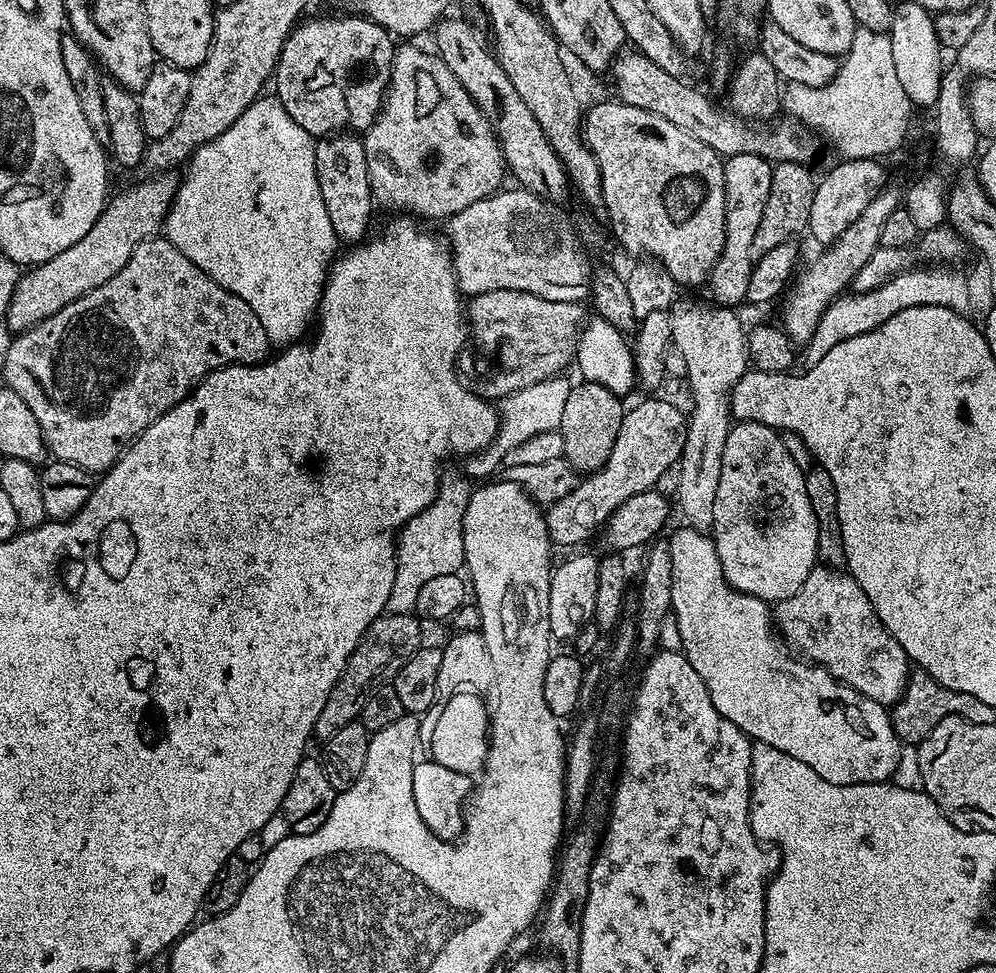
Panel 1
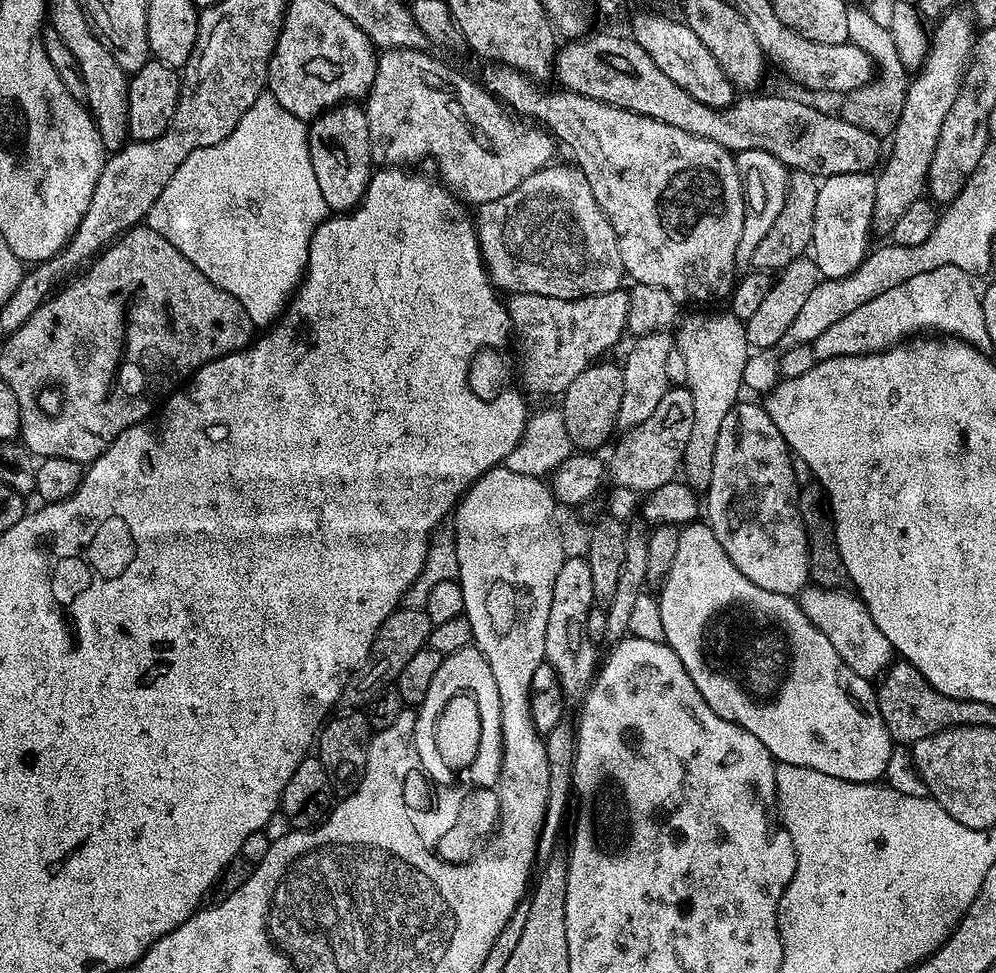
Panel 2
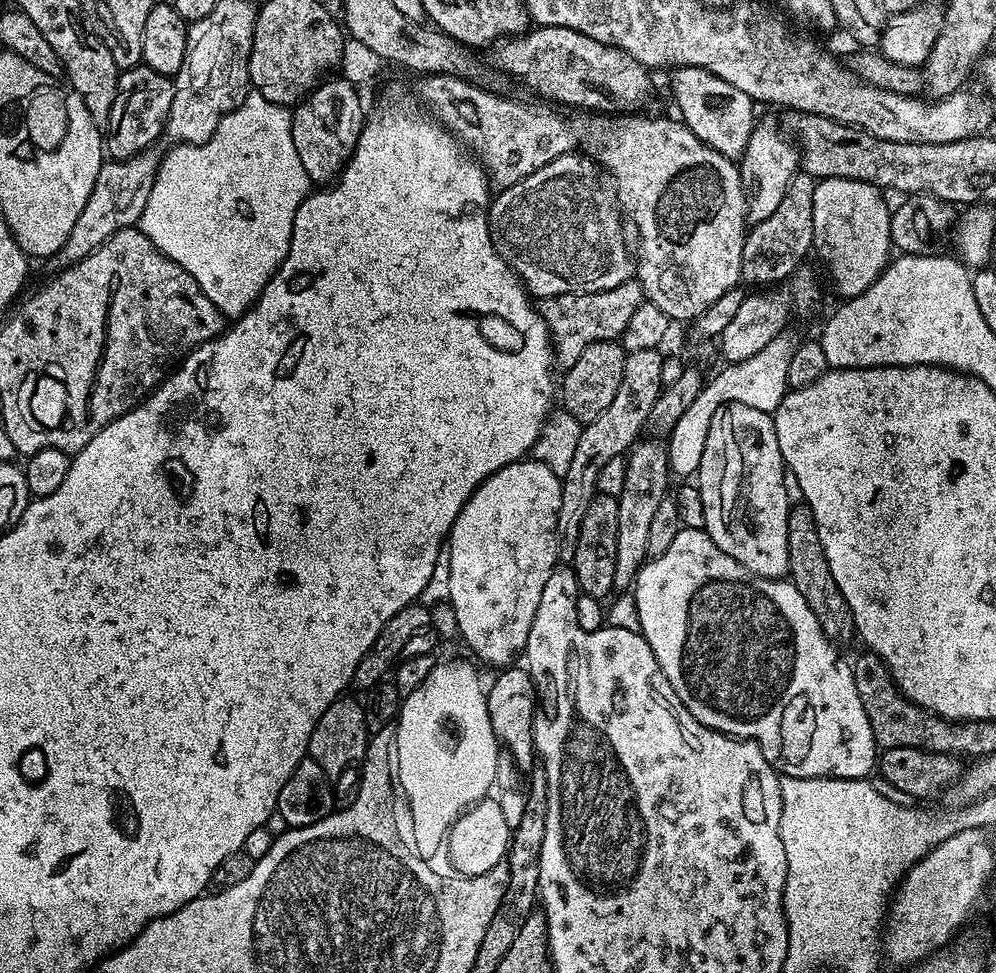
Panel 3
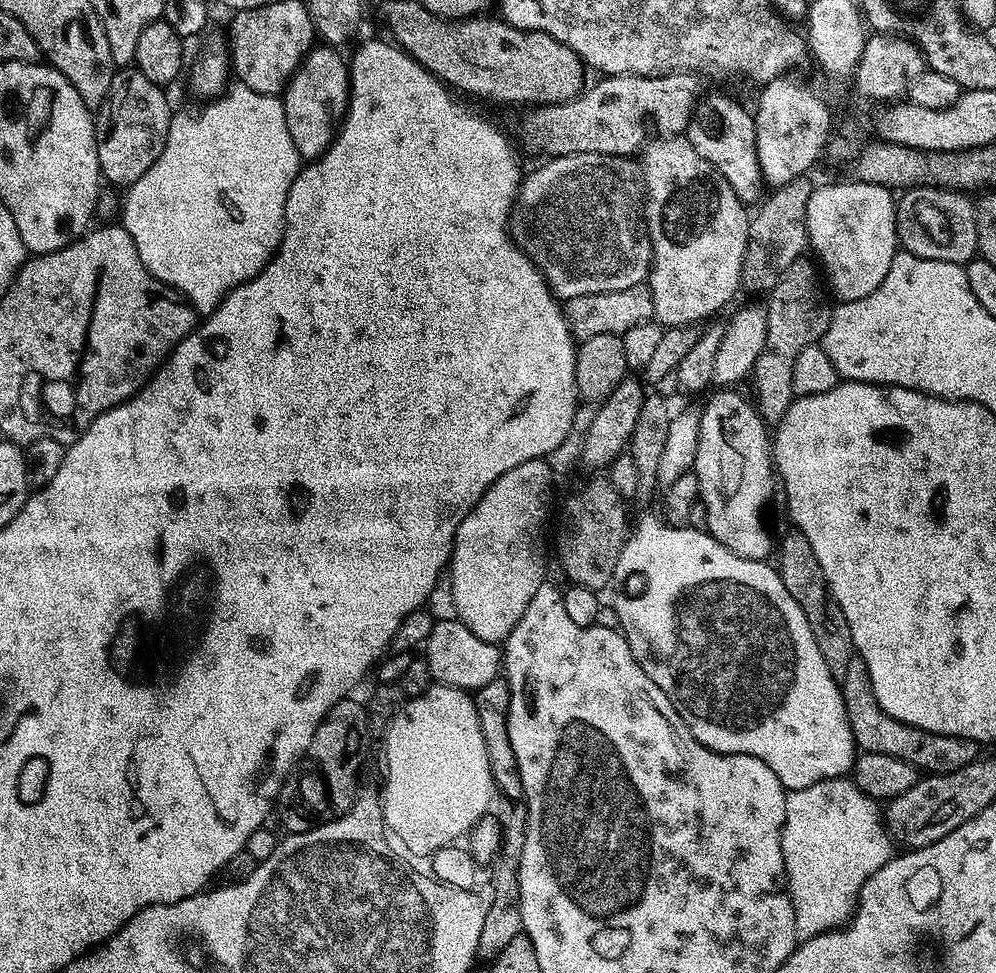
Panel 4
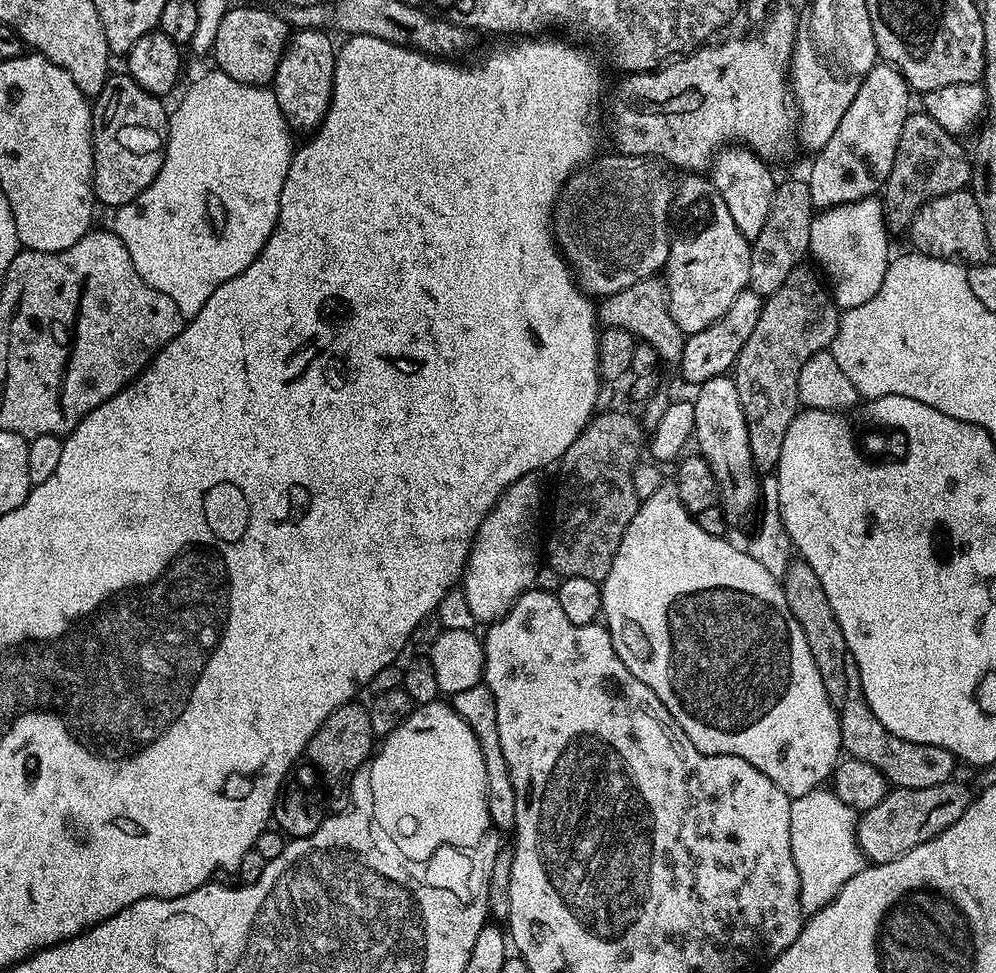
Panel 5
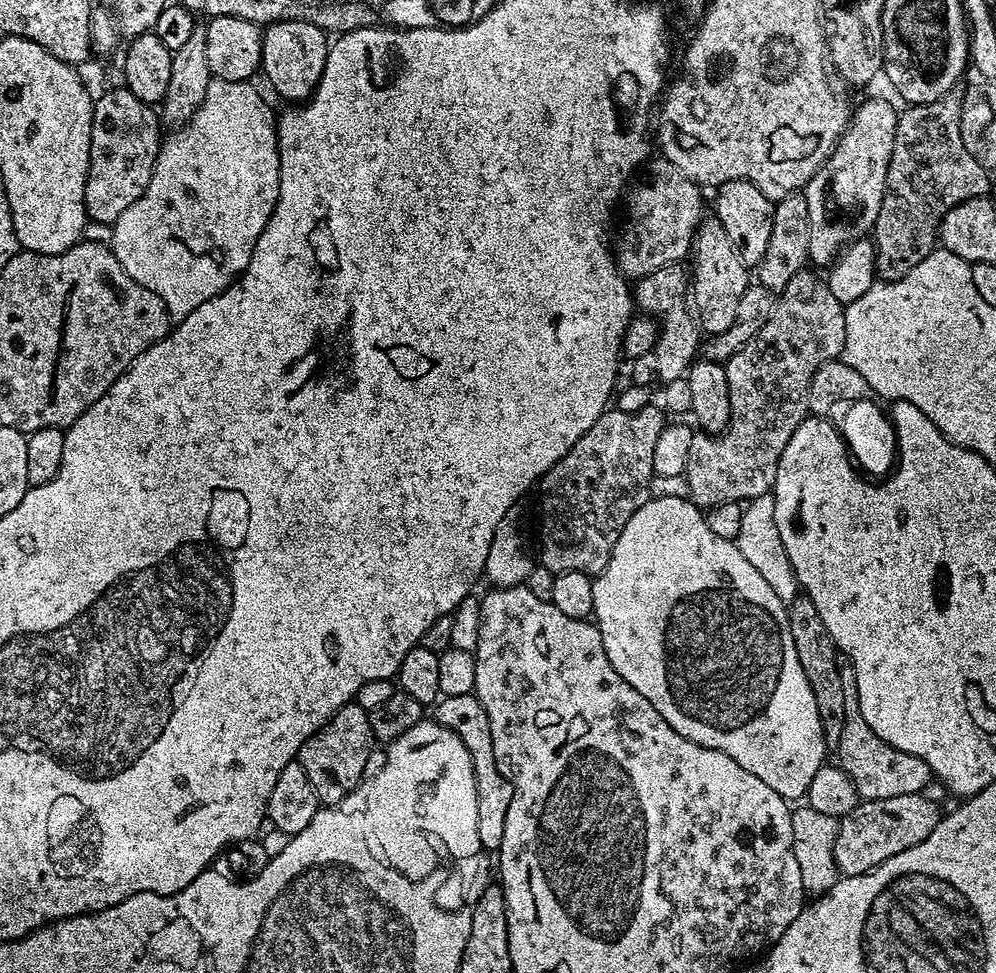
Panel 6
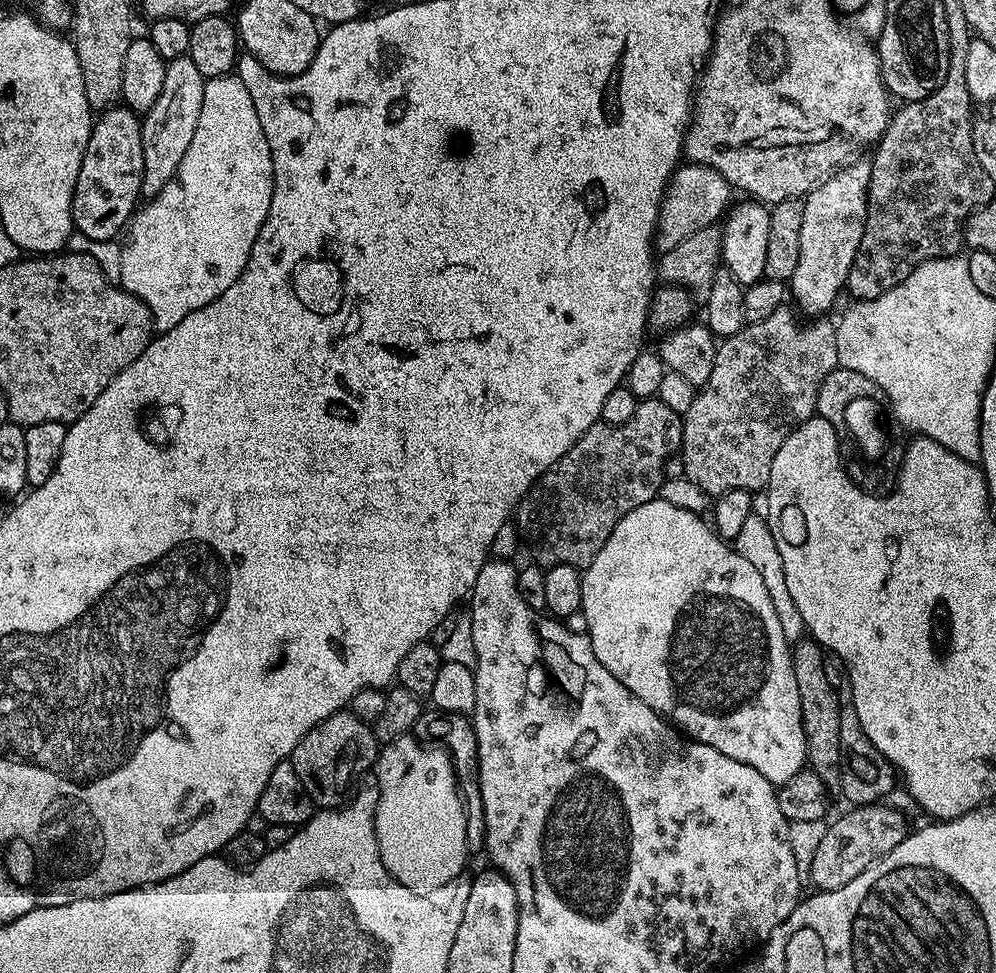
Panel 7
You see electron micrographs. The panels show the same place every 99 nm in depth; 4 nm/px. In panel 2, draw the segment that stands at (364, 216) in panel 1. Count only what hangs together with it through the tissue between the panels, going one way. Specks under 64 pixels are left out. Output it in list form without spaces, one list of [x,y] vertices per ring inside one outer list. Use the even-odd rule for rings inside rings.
[[[345,102],[316,117],[308,124],[308,149],[310,166],[314,166],[314,178],[318,178],[318,190],[322,190],[322,198],[326,198],[329,213],[352,211],[364,196],[374,171],[364,108],[356,102]]]

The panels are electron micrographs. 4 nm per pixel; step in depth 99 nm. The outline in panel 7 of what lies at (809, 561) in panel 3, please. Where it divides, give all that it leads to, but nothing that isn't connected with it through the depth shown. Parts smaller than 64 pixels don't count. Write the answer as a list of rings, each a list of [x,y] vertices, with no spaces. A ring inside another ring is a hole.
[[[801,638],[795,641],[792,648],[792,665],[794,678],[798,682],[798,694],[802,706],[802,726],[806,734],[807,767],[822,782],[829,786],[840,782],[840,699],[836,687],[826,678],[824,661],[825,649],[821,648],[811,638]]]

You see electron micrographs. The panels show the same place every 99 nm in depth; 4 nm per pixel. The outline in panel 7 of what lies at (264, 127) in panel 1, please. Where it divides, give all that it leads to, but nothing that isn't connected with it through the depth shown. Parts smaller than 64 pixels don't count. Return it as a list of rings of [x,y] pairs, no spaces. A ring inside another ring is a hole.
[[[234,74],[205,79],[204,93],[202,94],[202,114],[198,114],[198,130],[194,130],[194,138],[190,141],[186,154],[182,154],[182,162],[178,166],[176,175],[170,178],[170,182],[166,182],[166,186],[162,186],[159,194],[147,201],[148,205],[145,208],[143,205],[133,215],[126,228],[128,241],[123,241],[120,249],[122,270],[118,281],[119,287],[137,296],[147,306],[152,315],[152,327],[157,333],[178,326],[178,322],[182,322],[182,318],[186,318],[186,314],[194,314],[194,310],[214,302],[214,298],[218,298],[223,292],[230,290],[230,286],[234,286],[234,282],[240,277],[246,262],[250,258],[254,238],[258,238],[258,230],[262,230],[262,222],[266,222],[266,214],[270,210],[273,186],[274,166],[272,165],[270,146],[266,142],[266,134],[262,134],[262,122],[258,122],[258,110],[254,110],[254,102],[250,102],[250,94],[246,94],[246,86],[242,86],[242,82]]]

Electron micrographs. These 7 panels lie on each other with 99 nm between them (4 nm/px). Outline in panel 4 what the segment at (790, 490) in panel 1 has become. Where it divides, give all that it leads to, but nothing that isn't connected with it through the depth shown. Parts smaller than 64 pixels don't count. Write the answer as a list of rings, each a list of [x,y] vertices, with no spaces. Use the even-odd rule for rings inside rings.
[[[736,390],[716,391],[702,404],[694,469],[700,500],[709,512],[707,531],[726,550],[742,558],[767,561],[774,552],[774,536],[772,540],[764,521],[764,511],[772,496],[772,480],[774,484],[770,430],[751,399],[743,400]]]

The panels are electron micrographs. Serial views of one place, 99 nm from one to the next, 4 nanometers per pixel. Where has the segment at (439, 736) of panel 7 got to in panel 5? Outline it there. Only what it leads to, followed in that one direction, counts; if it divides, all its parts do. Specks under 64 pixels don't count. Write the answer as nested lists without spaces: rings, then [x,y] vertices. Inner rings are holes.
[[[481,682],[470,686],[470,690],[458,690],[451,693],[450,703],[452,709],[468,723],[470,730],[478,738],[480,749],[484,755],[484,765],[488,775],[489,821],[500,830],[515,829],[516,791],[512,785],[510,770],[506,766],[506,754],[502,754],[502,746],[498,742],[498,710],[494,706],[494,694],[490,694],[488,685]]]

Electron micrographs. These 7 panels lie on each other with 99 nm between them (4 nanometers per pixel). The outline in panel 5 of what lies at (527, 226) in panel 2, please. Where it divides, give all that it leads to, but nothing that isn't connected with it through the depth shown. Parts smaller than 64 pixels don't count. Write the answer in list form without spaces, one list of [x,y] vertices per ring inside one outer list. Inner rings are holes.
[[[611,154],[612,156],[600,156],[589,159],[587,163],[576,169],[567,180],[564,187],[560,189],[560,194],[556,198],[554,211],[550,217],[550,228],[554,233],[554,239],[559,247],[561,256],[567,261],[569,268],[574,273],[574,279],[581,289],[589,297],[603,298],[614,294],[618,290],[626,290],[626,286],[634,286],[634,282],[655,277],[664,267],[668,260],[668,238],[670,235],[670,205],[674,195],[673,185],[668,185],[668,176],[663,172],[655,159],[647,156],[626,156],[623,154]]]

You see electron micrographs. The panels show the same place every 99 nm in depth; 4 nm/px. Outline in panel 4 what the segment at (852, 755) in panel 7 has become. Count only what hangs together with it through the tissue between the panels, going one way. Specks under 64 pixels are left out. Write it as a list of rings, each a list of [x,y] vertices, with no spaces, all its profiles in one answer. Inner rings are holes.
[[[853,655],[850,666],[846,666],[846,678],[840,684],[840,693],[844,696],[850,730],[860,752],[890,754],[890,758],[902,758],[902,762],[906,762],[921,773],[938,776],[954,770],[962,770],[962,766],[970,766],[978,759],[976,752],[978,745],[975,740],[934,734],[910,726],[906,722],[898,722],[898,718],[890,718],[890,714],[886,714],[874,698],[872,683],[868,680],[866,662],[862,662],[860,656]]]

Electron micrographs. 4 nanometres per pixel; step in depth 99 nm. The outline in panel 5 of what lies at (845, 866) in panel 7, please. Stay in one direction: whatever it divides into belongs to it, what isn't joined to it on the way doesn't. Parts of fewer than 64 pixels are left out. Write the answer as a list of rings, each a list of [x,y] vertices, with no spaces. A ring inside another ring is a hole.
[[[953,778],[938,786],[925,788],[893,787],[884,795],[882,802],[878,802],[878,806],[874,806],[859,817],[856,825],[856,841],[860,844],[860,851],[872,864],[885,864],[902,858],[904,853],[922,846],[922,842],[930,842],[935,836],[942,834],[942,830],[946,830],[954,822],[958,822],[958,818],[962,818],[962,814],[974,799],[974,792],[971,792],[966,785],[959,784],[958,780]]]

